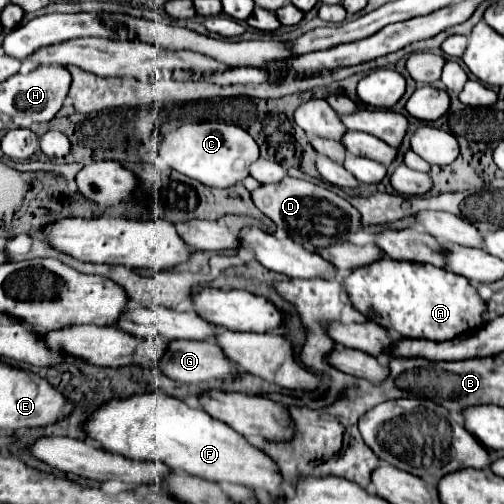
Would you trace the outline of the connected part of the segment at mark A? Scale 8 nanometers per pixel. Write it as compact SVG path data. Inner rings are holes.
M383 257L381 261L369 267L359 267L345 277L345 289L357 311L407 339L449 341L467 331L481 329L485 323L487 303L479 297L477 289L465 277L425 263Z

